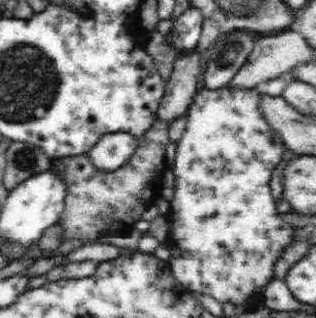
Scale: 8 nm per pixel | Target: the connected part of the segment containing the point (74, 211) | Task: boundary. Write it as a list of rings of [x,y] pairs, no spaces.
[[[155,117],[154,125],[139,137],[137,149],[126,165],[115,172],[103,173],[95,169],[86,154],[53,159],[49,172],[59,174],[67,187],[65,207],[58,217],[61,227],[59,239],[93,241],[107,235],[128,233],[141,215],[160,197],[162,176],[167,170],[165,149],[171,142],[171,121]]]

